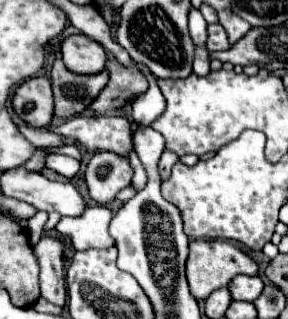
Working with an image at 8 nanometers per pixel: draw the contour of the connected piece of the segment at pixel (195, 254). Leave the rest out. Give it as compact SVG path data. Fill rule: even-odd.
M192 240L190 242L190 256L186 262L186 278L190 284L190 292L196 300L204 300L210 296L210 292L228 286L228 282L238 274L254 276L258 272L256 262L244 254L240 248L222 242L222 240Z

